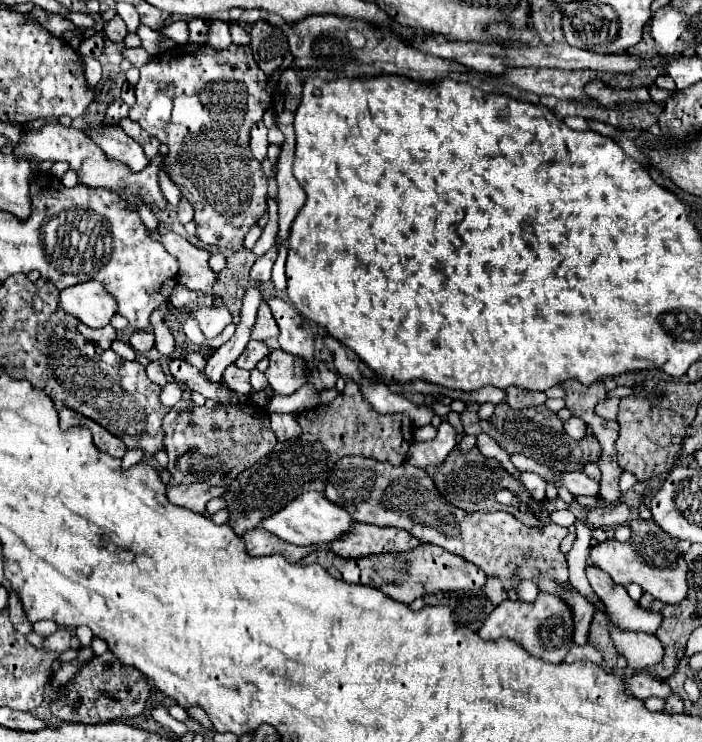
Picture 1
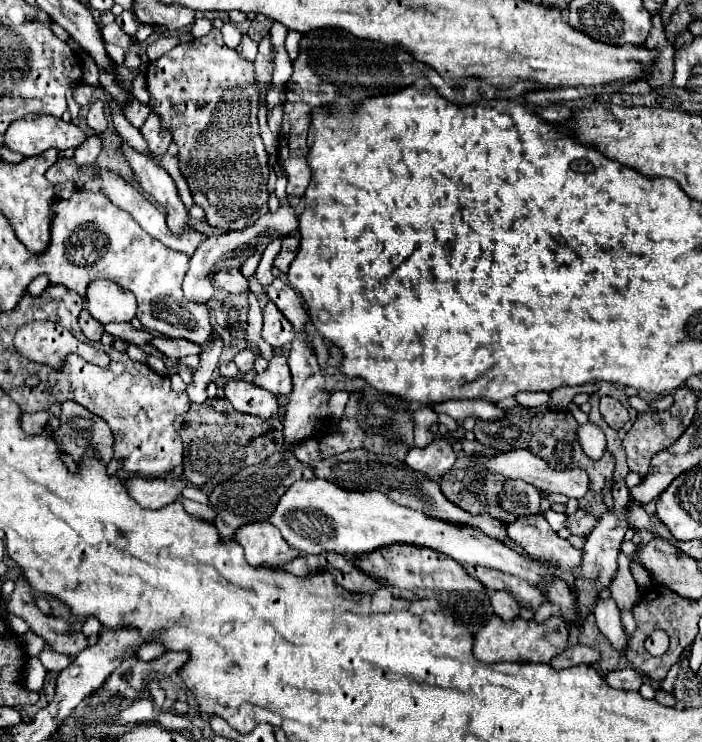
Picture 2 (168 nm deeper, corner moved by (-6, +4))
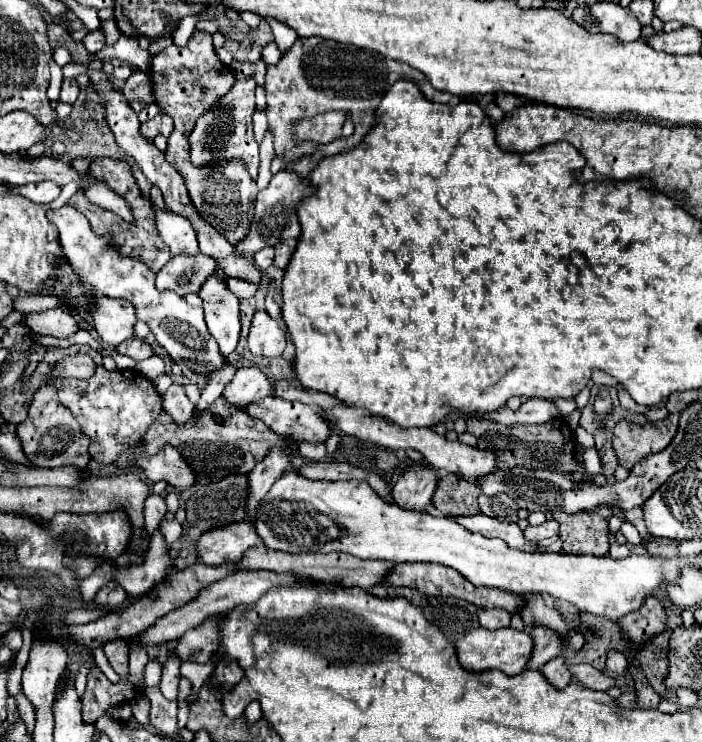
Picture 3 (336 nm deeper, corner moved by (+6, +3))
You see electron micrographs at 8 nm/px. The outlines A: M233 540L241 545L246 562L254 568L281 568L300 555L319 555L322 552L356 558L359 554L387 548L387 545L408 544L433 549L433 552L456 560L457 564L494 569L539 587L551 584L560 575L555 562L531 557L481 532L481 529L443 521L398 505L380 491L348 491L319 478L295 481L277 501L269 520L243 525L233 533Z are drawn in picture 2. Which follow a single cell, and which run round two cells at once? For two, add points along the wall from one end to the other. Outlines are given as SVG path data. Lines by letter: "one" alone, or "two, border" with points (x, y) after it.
A: two, border (268, 522), (279, 531), (283, 540), (300, 554)

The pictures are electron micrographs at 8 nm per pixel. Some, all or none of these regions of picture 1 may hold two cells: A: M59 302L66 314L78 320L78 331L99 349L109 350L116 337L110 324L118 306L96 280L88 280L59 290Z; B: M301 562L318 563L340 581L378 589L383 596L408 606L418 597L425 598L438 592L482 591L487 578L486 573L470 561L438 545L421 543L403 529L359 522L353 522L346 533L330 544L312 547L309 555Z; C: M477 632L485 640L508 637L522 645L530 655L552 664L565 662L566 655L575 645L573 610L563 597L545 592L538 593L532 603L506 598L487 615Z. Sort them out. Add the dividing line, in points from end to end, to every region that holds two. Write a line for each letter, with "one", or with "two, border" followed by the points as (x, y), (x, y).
A: two, border (79, 322), (81, 321), (92, 328), (99, 328), (108, 324)
B: two, border (421, 543), (414, 548), (400, 552), (380, 552), (355, 558), (336, 555), (327, 544)
C: one

